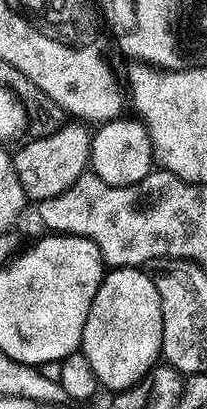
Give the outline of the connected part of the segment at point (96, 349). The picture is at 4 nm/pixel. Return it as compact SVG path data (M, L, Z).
M113 267L108 270L99 287L99 295L95 295L95 303L91 303L91 311L87 311L87 323L83 327L83 339L80 352L87 355L91 367L95 370L98 382L112 391L129 389L149 374L149 370L158 364L162 356L163 343L163 307L159 299L159 291L155 291L152 276L141 267Z

